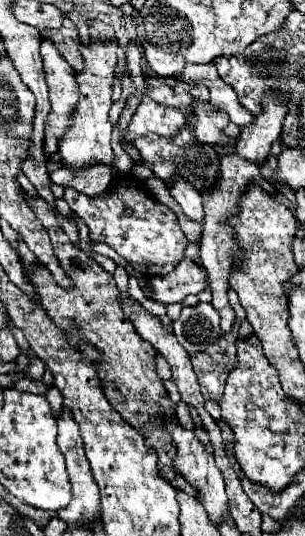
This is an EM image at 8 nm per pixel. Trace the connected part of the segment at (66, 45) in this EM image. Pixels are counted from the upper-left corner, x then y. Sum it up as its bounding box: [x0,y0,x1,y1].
[42,17,82,71]

